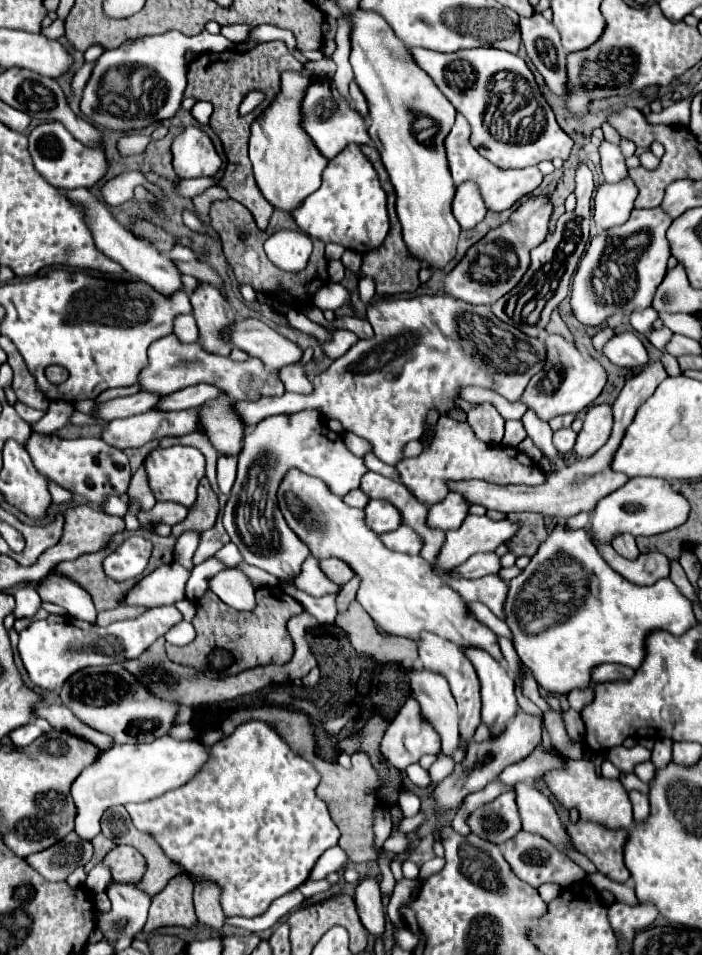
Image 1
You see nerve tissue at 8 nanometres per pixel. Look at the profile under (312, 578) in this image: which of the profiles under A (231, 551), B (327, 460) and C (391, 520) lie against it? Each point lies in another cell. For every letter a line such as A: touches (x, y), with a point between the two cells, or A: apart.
A: apart
B: touches (301, 567)
C: apart

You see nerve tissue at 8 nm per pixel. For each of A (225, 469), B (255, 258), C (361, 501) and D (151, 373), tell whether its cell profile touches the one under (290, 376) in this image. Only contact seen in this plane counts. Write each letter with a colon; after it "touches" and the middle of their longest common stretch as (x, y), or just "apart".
A: apart
B: apart
C: apart
D: touches (282, 381)

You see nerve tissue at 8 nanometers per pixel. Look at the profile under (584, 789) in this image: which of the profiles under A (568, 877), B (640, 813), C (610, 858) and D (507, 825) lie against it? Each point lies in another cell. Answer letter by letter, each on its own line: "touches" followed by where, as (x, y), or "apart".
A: apart
B: touches (631, 806)
C: touches (603, 826)
D: apart

